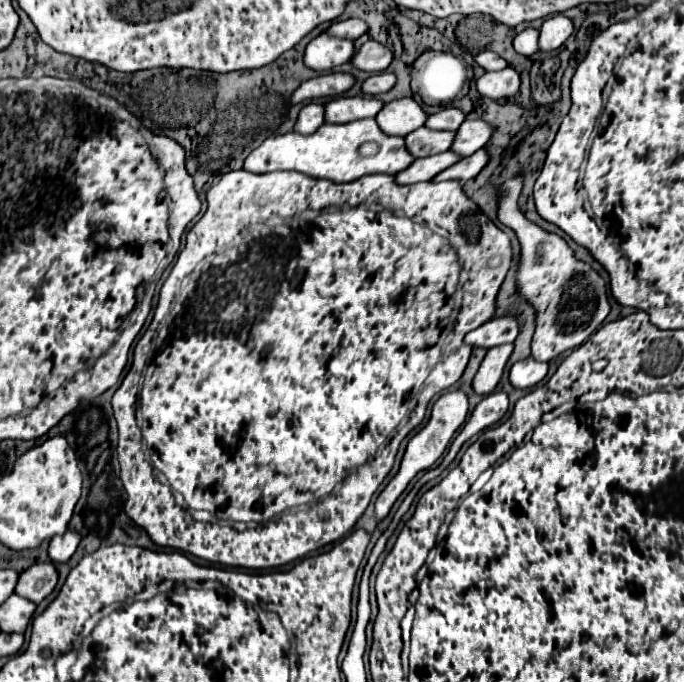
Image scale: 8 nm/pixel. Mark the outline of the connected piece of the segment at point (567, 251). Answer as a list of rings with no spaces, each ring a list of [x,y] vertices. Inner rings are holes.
[[[522,175],[506,181],[500,187],[498,219],[516,231],[522,243],[522,261],[518,269],[518,291],[536,309],[536,333],[532,339],[532,357],[550,361],[568,349],[580,347],[606,319],[610,303],[606,297],[604,279],[582,261],[574,259],[572,249],[554,233],[546,233],[534,223],[528,223],[518,209]]]

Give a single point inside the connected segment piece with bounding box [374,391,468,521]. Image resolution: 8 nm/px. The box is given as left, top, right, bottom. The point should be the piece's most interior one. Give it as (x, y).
(449, 412)

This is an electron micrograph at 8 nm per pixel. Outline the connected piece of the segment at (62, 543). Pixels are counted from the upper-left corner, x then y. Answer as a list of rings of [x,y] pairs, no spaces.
[[[68,529],[64,535],[56,535],[48,547],[52,561],[54,563],[66,563],[74,555],[80,541],[82,541],[82,535],[78,531],[72,531],[72,529]]]

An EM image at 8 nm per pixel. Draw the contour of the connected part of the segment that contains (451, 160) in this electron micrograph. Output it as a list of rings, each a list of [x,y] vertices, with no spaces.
[[[446,151],[446,153],[424,157],[424,159],[416,159],[412,163],[412,167],[408,167],[408,171],[396,175],[396,181],[402,183],[402,185],[412,185],[412,183],[420,183],[420,181],[432,181],[438,173],[442,173],[448,167],[452,167],[460,159],[462,157],[456,155],[454,151]]]

